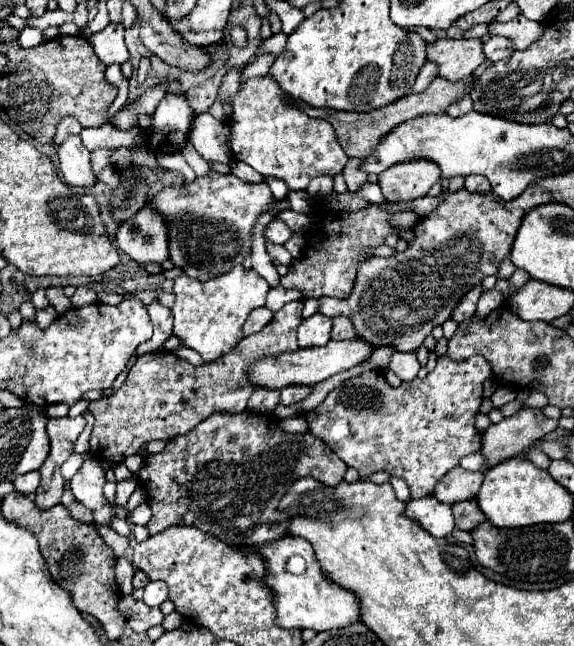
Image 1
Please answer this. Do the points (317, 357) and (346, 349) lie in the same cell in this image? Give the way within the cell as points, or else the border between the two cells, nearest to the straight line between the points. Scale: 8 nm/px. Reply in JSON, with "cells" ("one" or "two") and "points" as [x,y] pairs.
{"cells":"one","points":[[331,359]]}

